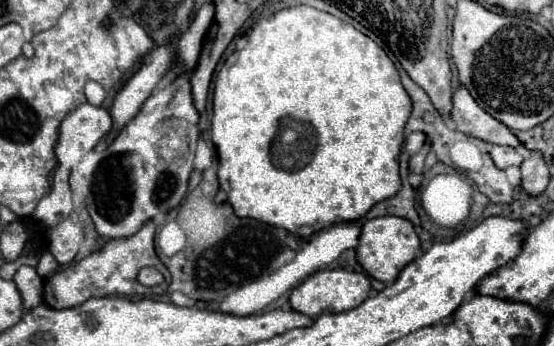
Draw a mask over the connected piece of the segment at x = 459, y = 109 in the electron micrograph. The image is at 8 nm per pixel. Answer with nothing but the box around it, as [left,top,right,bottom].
[451,87,521,149]

